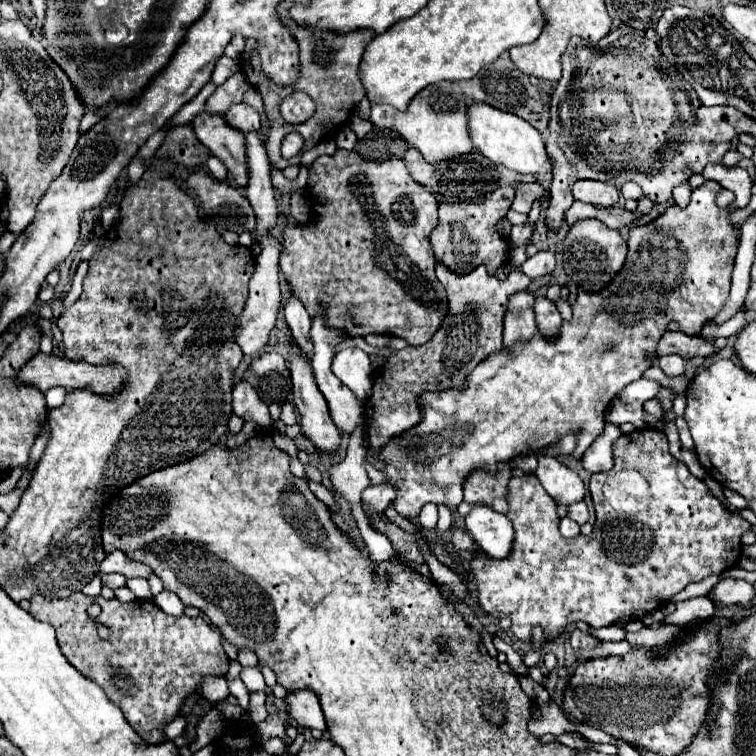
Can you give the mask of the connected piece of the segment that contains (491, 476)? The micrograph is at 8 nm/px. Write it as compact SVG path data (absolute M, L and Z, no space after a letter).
M501 462L501 466L497 466L497 472L487 472L483 468L473 470L463 484L465 498L459 504L457 512L461 516L467 516L471 506L483 504L483 506L493 508L495 512L507 514L509 508L507 508L505 494L507 494L509 480L511 480L511 468L505 462Z

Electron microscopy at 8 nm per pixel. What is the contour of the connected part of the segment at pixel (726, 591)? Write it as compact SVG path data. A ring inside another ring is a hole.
M723 578L719 580L711 592L707 594L717 606L729 606L729 604L747 604L753 600L755 590L753 584L745 580L735 580L735 578Z

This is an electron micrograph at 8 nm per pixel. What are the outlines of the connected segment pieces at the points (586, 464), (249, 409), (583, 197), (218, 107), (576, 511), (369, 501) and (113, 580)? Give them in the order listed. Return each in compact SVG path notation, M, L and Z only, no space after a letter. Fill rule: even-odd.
M607 424L605 432L589 446L589 450L585 450L585 454L581 458L581 464L589 474L609 472L613 468L611 446L619 436L621 436L619 426L617 424Z
M239 382L233 388L233 414L247 420L257 422L261 428L267 428L271 424L271 416L269 416L269 408L267 404L263 404L257 396L257 392L253 388L249 388L249 384Z
M579 180L573 184L573 198L579 202L587 202L599 208L611 208L619 202L619 192L609 182L597 180Z
M235 72L225 84L217 86L215 92L209 96L209 100L205 104L207 112L223 116L229 110L231 104L241 102L241 98L243 98L243 94L245 94L247 88L249 88L249 84L247 84L245 76L241 72Z
M577 502L577 504L571 504L569 506L569 514L567 514L571 520L575 520L577 524L585 524L589 520L590 514L587 510L587 504L585 502Z
M377 484L365 488L365 504L377 514L383 514L383 510L391 504L393 498L395 498L395 488L391 484Z
M101 574L101 584L111 588L111 590L117 590L117 588L125 586L125 582L127 582L127 578L121 576L121 574Z

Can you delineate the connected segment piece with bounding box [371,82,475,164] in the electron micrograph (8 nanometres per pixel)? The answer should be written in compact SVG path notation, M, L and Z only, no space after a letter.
M437 82L421 90L411 100L405 112L399 112L393 106L385 106L385 104L371 104L371 122L375 128L395 130L409 146L417 148L429 164L437 164L441 160L475 152L467 128L467 108L469 108L467 98L455 92L453 82Z

